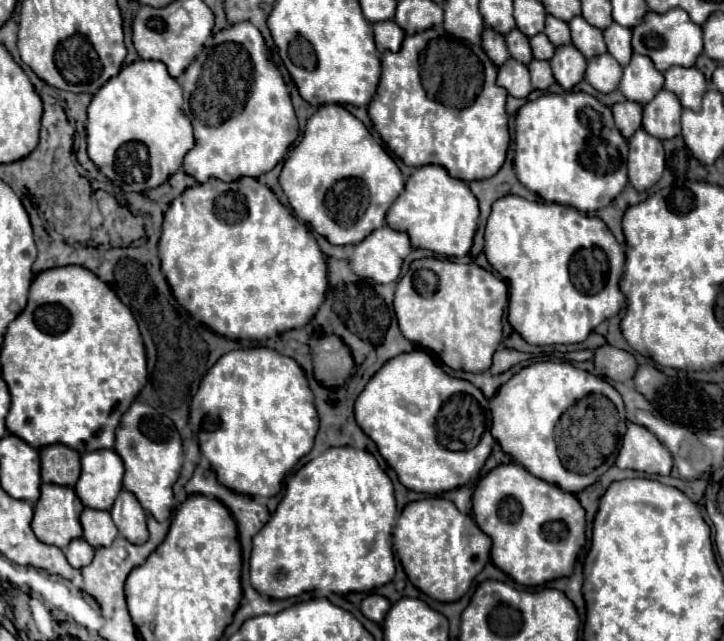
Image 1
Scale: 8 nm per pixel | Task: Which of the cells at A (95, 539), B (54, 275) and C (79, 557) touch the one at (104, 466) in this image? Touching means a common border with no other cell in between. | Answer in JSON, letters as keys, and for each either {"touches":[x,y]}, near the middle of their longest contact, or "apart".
{"A":{"touches":[97,509]},"B":{"touches":[97,449]},"C":"apart"}

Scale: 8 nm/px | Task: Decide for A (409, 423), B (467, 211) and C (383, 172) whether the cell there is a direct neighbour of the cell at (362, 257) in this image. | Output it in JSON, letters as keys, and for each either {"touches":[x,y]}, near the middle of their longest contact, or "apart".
{"A":"apart","B":{"touches":[401,231]},"C":{"touches":[368,235]}}

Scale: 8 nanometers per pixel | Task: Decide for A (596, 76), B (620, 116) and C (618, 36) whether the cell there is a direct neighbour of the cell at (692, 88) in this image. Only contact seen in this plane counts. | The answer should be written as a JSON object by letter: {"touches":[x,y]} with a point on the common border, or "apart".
{"A":"apart","B":"apart","C":"apart"}

